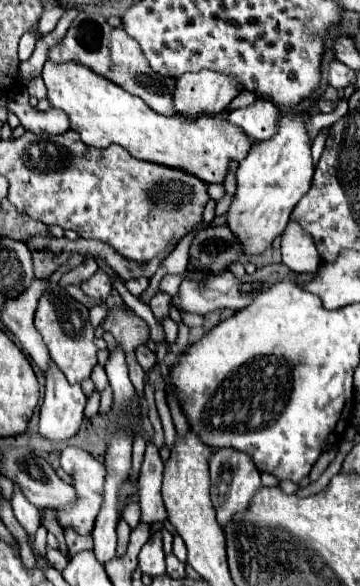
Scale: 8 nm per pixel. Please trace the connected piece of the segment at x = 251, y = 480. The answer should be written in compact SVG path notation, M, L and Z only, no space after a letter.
M219 449L209 461L209 471L211 471L211 503L215 507L217 521L223 527L227 521L231 521L235 513L247 509L251 497L261 487L261 477L251 459L235 449Z

